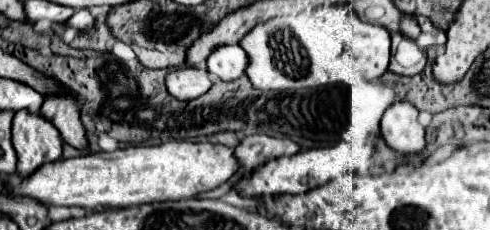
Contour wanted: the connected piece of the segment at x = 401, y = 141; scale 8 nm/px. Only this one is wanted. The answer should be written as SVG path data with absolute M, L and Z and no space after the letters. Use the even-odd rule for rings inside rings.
M399 102L387 108L381 120L381 136L397 154L419 154L425 148L425 130L417 122L417 108Z

